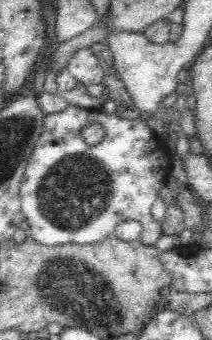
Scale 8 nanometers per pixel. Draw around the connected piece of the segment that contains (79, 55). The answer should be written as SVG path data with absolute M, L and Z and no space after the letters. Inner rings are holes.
M90 48L75 50L67 62L67 69L85 87L102 85L104 72Z

